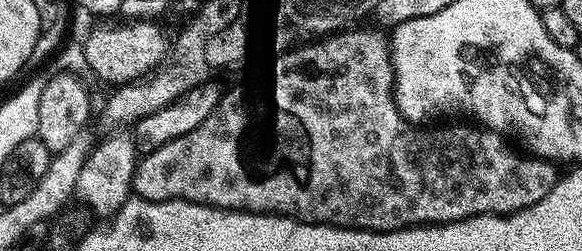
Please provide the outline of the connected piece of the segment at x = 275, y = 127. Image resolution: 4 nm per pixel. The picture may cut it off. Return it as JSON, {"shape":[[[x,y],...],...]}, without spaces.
{"shape":[[[342,30],[336,34],[330,35],[328,38],[320,39],[318,42],[309,42],[304,46],[294,47],[292,50],[282,52],[276,57],[277,60],[273,64],[273,69],[258,82],[254,88],[233,88],[229,93],[222,95],[217,101],[215,110],[210,116],[199,126],[195,126],[195,130],[191,130],[191,134],[183,134],[183,138],[175,138],[171,142],[167,142],[163,146],[159,146],[159,150],[154,152],[146,152],[137,161],[137,169],[133,171],[133,182],[131,185],[132,191],[136,193],[140,199],[150,200],[151,202],[163,202],[164,200],[186,200],[192,204],[206,204],[212,208],[223,208],[234,212],[263,212],[274,216],[292,216],[295,220],[301,220],[304,224],[329,224],[333,228],[358,228],[360,232],[398,232],[401,228],[412,228],[414,226],[432,226],[434,224],[454,224],[460,220],[466,220],[472,216],[507,216],[510,213],[518,212],[529,206],[535,206],[535,202],[539,202],[539,198],[547,198],[555,191],[559,183],[559,171],[556,163],[547,160],[538,160],[532,154],[522,154],[516,147],[511,146],[510,141],[506,137],[499,135],[488,128],[480,126],[472,126],[473,128],[445,128],[442,132],[428,132],[428,127],[421,126],[416,132],[414,125],[402,116],[401,111],[397,109],[397,101],[395,99],[395,77],[393,75],[393,58],[391,55],[391,44],[381,32],[353,32],[357,30]]]}

